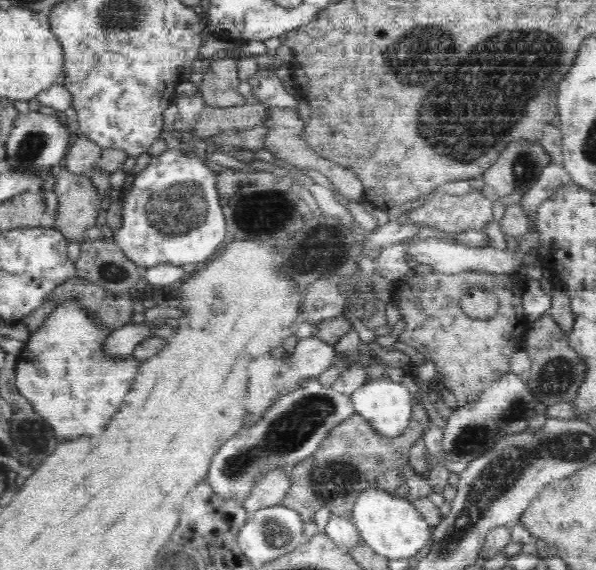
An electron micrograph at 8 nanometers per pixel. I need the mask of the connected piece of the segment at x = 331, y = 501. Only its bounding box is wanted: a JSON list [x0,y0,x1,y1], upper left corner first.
[280,401,429,524]

